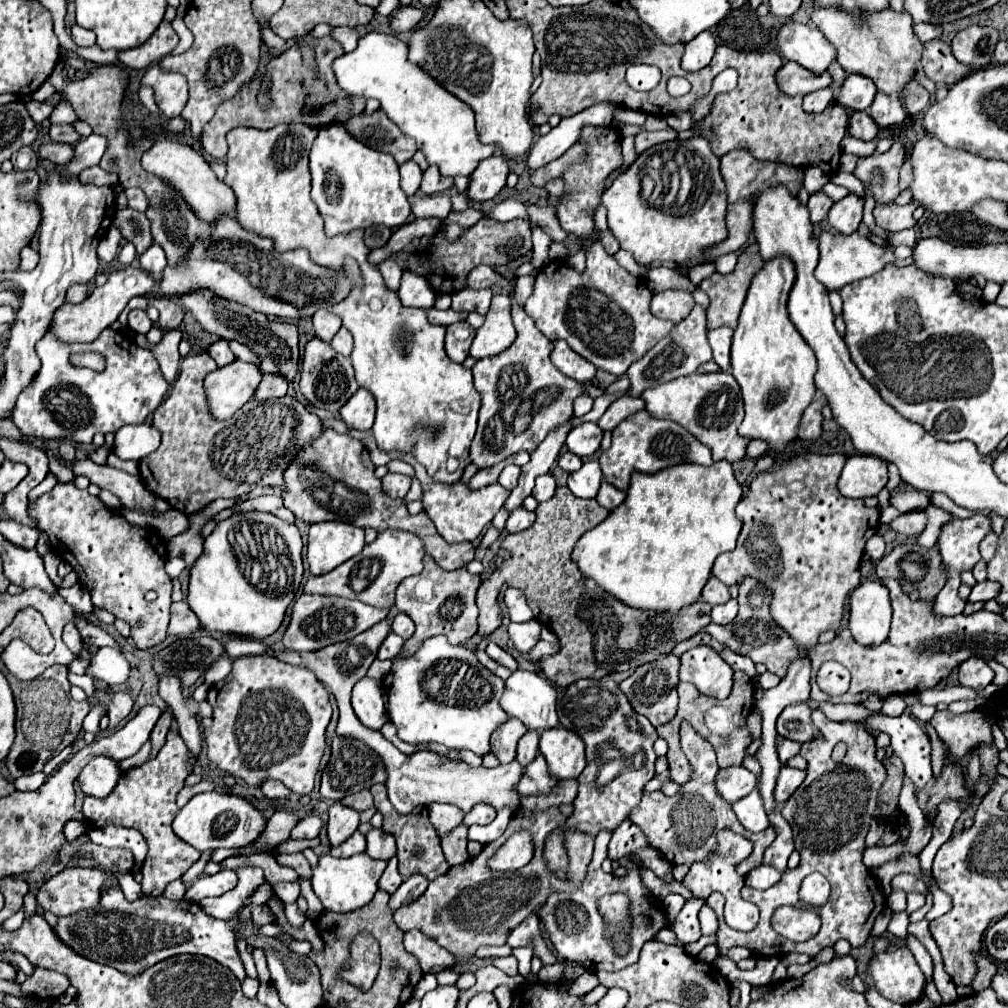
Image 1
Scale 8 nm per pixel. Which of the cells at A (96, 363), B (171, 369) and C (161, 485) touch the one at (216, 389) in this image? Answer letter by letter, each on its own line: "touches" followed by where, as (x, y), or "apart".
A: apart
B: apart
C: touches (209, 407)

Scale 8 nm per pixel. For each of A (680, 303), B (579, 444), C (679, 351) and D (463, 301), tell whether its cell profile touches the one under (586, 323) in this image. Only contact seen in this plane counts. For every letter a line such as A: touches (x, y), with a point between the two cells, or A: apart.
A: touches (657, 316)
B: apart
C: touches (649, 349)
D: apart

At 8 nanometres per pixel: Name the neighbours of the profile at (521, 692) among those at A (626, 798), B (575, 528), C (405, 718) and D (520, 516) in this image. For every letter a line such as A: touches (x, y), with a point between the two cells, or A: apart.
A: touches (556, 711)
B: touches (551, 681)
C: touches (500, 698)
D: apart

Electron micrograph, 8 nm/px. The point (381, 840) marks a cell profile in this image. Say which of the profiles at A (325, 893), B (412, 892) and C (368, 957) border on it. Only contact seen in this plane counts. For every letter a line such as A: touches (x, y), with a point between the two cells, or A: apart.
A: touches (375, 858)
B: apart
C: apart

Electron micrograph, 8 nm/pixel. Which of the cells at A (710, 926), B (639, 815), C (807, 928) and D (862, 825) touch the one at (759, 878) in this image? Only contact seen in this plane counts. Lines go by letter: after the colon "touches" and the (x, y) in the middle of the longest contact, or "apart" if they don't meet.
A: apart
B: touches (753, 868)
C: apart
D: touches (766, 888)

